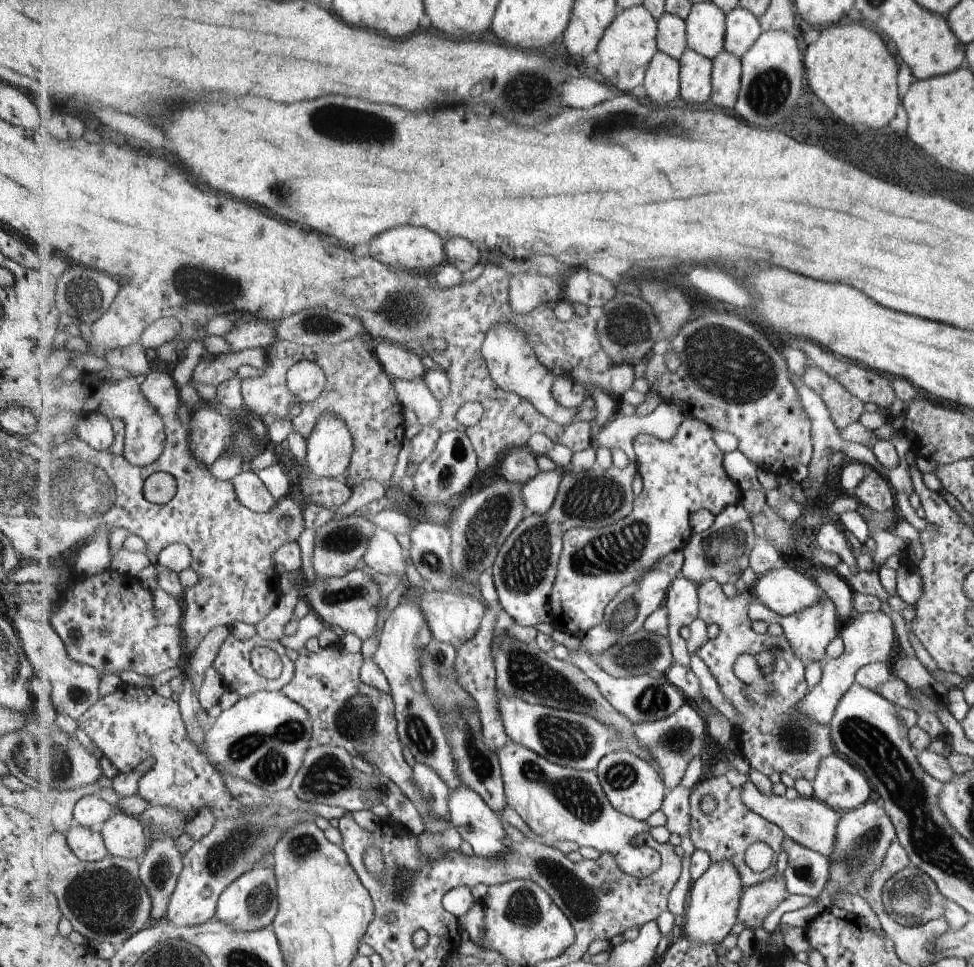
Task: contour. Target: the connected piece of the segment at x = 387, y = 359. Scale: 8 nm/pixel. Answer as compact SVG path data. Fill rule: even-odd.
M384 340L376 346L374 353L393 380L416 380L426 375L421 357L399 344Z

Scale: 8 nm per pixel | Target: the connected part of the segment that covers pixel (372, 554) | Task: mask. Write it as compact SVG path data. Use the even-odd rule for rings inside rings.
M380 525L373 534L369 534L370 544L365 552L364 563L375 572L383 575L397 574L402 580L407 574L407 551L402 547L395 534Z

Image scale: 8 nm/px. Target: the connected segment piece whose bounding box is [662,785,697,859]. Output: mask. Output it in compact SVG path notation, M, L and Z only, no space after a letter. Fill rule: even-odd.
M679 785L675 790L667 793L662 807L662 812L665 812L665 816L668 818L668 824L666 825L668 830L682 837L682 844L680 845L683 849L682 859L686 857L691 859L697 850L689 836L692 822L691 794L691 789Z

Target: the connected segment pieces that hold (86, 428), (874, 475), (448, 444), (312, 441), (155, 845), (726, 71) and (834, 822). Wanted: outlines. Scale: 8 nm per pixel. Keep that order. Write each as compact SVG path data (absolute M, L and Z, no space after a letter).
M87 412L79 414L89 414L89 416L78 416L78 418L81 418L81 420L77 420L79 424L77 424L76 435L78 435L80 439L95 450L99 450L101 452L109 450L109 448L113 446L116 436L115 432L113 432L113 424L111 424L109 418L103 414L100 414L99 412Z
M866 465L866 477L855 489L855 497L859 503L868 506L874 512L883 512L891 508L891 490L883 475L869 465Z
M450 431L443 434L434 453L418 466L413 495L423 507L431 502L447 502L453 495L468 493L479 472L478 454L473 440L465 431Z
M323 414L308 438L306 470L316 478L344 479L354 455L354 438L335 414Z
M159 832L141 859L140 876L153 900L151 918L154 923L168 919L171 898L182 877L185 855L179 852L175 839Z
M723 50L718 58L713 60L711 102L715 106L733 110L736 107L742 83L742 60L737 55Z
M751 780L745 782L742 798L749 810L783 828L787 837L794 842L827 857L835 852L835 844L837 844L835 840L838 838L838 827L843 812L834 810L815 797L800 796L797 799L788 800L784 795L765 796Z

